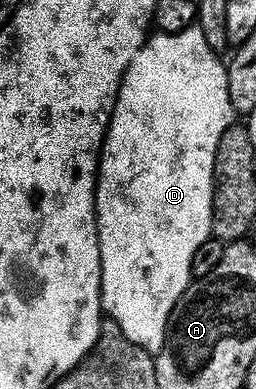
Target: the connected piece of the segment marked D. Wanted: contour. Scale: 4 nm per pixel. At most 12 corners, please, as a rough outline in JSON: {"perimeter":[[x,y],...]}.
{"perimeter":[[194,28],[147,35],[106,127],[102,310],[157,354],[235,123]]}

